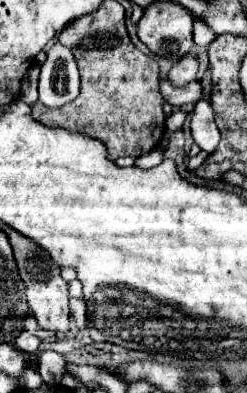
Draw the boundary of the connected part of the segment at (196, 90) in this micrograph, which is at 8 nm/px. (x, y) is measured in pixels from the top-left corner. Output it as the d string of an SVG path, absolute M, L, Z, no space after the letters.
M161 78L161 92L163 98L175 108L193 108L203 98L203 88L197 80L193 80L185 88L173 88L167 78Z

